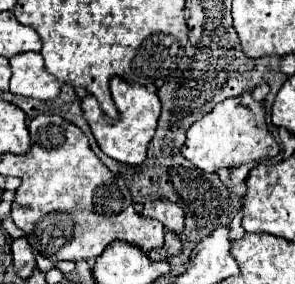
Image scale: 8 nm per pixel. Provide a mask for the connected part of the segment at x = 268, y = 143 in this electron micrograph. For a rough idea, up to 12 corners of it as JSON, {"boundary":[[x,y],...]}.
{"boundary":[[228,98],[180,152],[202,172],[274,158],[264,104]]}

